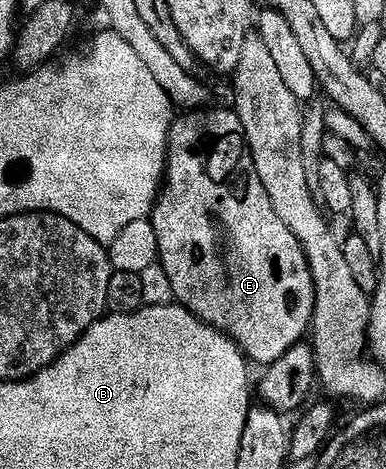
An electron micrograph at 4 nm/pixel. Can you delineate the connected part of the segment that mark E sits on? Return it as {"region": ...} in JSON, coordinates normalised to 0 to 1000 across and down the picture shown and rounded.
{"region":[[[526,230],[474,241],[469,247],[453,249],[451,267],[440,273],[440,301],[430,316],[425,394],[394,450],[404,512],[415,512],[409,554],[425,571],[425,580],[435,580],[435,597],[446,597],[453,646],[474,652],[479,661],[495,661],[521,687],[534,687],[539,693],[560,697],[570,710],[591,714],[627,744],[630,755],[650,774],[671,772],[671,783],[687,785],[715,768],[725,768],[725,759],[736,759],[736,751],[775,736],[790,723],[782,721],[790,712],[795,719],[813,682],[813,642],[819,640],[813,599],[777,512],[767,512],[767,503],[756,503],[746,478],[736,478],[736,469],[725,469],[725,461],[715,461],[715,452],[705,443],[705,426],[694,426],[694,409],[684,409],[684,392],[674,392],[674,375],[663,367],[658,337],[648,330],[648,309],[637,303],[637,288],[627,284],[627,267],[614,241],[596,230],[588,235],[554,232]]]}

